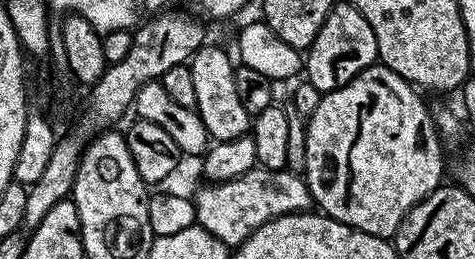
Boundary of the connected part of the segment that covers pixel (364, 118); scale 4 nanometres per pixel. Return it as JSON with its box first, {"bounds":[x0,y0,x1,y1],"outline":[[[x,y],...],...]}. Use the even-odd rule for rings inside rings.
{"bounds":[304,64,443,239],"outline":[[[375,64],[364,72],[360,72],[348,84],[340,88],[323,93],[320,104],[316,104],[316,112],[306,123],[306,168],[304,177],[306,186],[310,190],[313,205],[327,218],[334,218],[338,222],[348,224],[353,230],[359,230],[365,234],[371,234],[377,238],[393,239],[394,233],[400,228],[404,216],[420,200],[424,200],[443,181],[442,178],[442,145],[436,125],[435,115],[430,114],[428,107],[422,103],[423,95],[411,83],[405,82],[396,72],[392,72],[387,66]]]}

